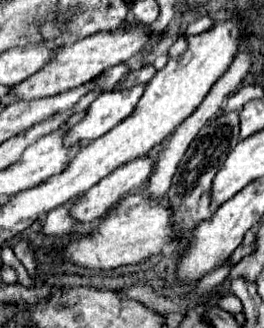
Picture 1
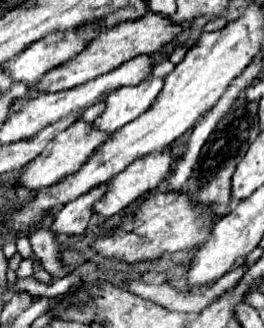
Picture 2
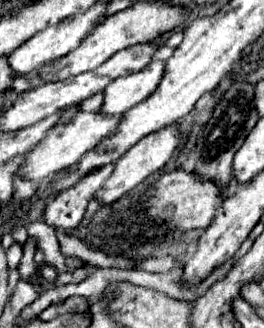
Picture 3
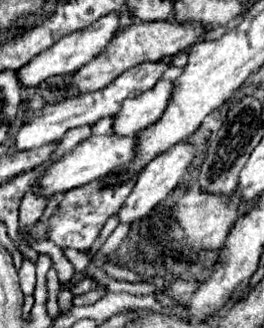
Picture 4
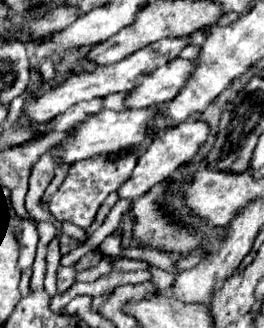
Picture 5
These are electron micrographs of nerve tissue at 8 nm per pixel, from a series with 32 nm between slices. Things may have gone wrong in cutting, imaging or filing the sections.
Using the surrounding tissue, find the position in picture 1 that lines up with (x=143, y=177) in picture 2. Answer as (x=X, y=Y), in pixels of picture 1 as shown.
(x=128, y=178)

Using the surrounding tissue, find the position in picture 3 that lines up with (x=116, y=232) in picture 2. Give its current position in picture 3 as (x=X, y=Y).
(x=115, y=220)

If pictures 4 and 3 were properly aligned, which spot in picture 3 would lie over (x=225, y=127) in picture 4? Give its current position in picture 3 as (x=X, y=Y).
(x=219, y=106)

